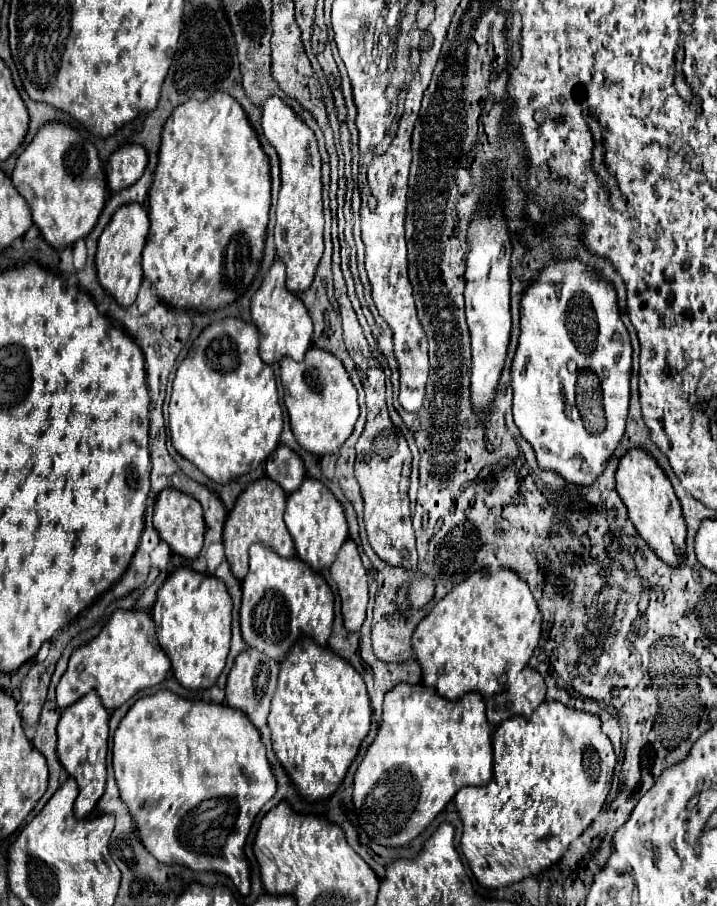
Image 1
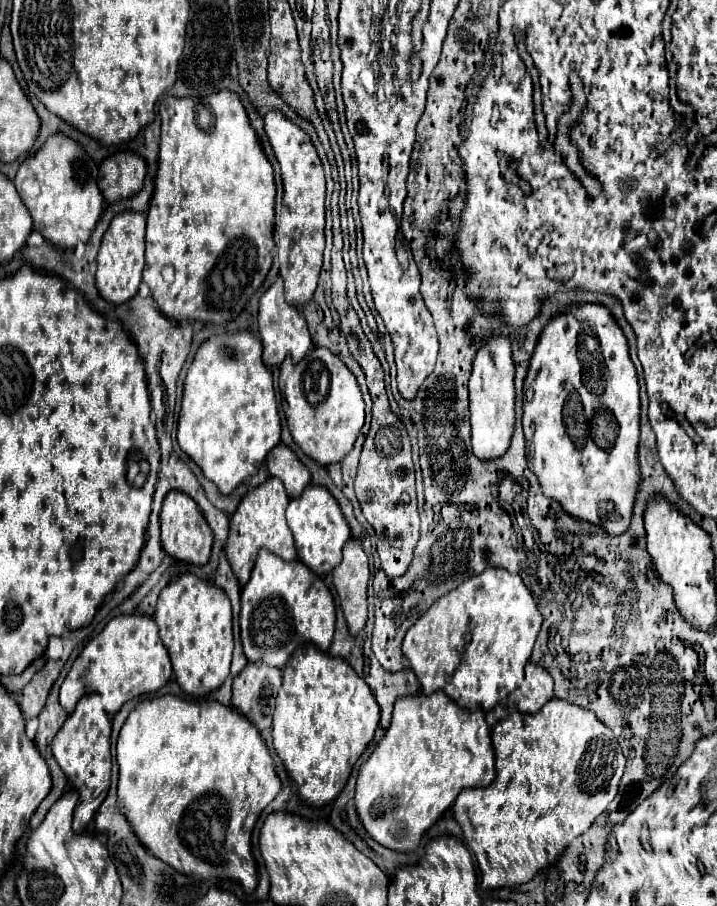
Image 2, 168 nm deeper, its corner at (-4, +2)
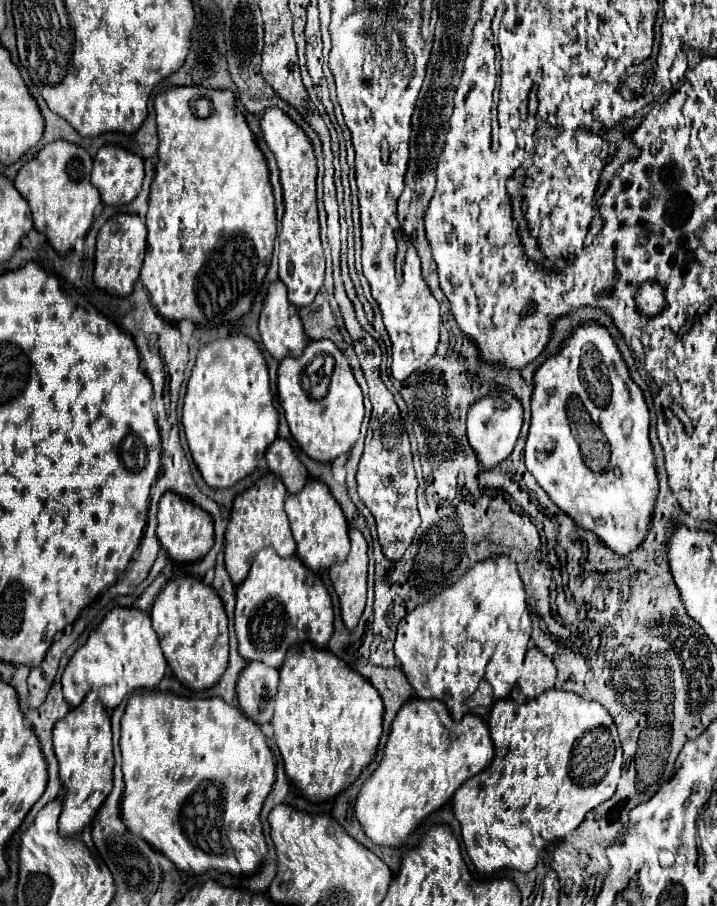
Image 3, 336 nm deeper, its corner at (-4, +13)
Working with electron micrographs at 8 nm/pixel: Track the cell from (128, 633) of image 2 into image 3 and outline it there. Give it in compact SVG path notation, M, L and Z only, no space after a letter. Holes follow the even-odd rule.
M114 608L112 612L106 614L104 622L88 636L86 644L80 646L76 650L76 654L70 658L64 674L62 674L62 690L64 690L64 698L68 700L68 704L72 704L72 708L76 704L80 704L84 700L84 696L88 692L96 692L100 702L104 704L104 710L111 716L112 711L124 700L126 694L130 694L132 690L138 688L156 688L166 672L166 658L160 650L160 642L158 636L150 624L150 616L142 610L136 608Z

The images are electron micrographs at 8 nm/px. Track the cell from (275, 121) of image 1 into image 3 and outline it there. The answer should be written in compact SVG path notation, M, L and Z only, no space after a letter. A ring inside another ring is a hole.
M268 108L268 112L264 112L260 128L280 168L280 182L284 190L286 212L278 234L280 280L288 288L288 300L296 308L302 308L312 304L316 292L324 282L324 252L320 244L320 224L316 210L316 158L306 134L278 108Z

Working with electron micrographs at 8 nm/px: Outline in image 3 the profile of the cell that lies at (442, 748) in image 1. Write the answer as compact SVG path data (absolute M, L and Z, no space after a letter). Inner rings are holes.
M412 698L404 708L400 708L384 748L384 758L376 772L362 786L356 800L356 818L362 824L366 836L380 846L402 846L410 832L434 810L444 806L452 794L472 776L480 774L494 756L492 740L488 736L488 726L482 718L468 714L460 722L454 722L446 704L440 700L418 700Z

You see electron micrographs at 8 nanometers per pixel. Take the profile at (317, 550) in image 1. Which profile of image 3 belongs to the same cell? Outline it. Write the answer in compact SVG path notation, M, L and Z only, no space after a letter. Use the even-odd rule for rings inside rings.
M308 480L308 484L296 496L290 494L286 498L284 510L288 514L290 530L296 540L296 556L304 562L304 566L318 572L330 568L336 562L342 562L348 556L348 522L340 512L340 504L332 500L332 494L328 492L326 484L320 484L320 480Z

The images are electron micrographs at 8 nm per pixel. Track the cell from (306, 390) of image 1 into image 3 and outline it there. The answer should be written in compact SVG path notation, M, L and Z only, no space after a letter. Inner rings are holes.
M330 340L310 342L300 358L284 358L278 368L278 400L284 408L290 432L300 448L316 462L332 462L340 454L348 454L356 436L360 434L360 424L364 420L362 390L350 370L346 356Z

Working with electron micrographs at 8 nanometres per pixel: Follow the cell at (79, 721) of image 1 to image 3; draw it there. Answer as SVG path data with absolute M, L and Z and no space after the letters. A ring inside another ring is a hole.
M90 692L80 706L72 708L72 712L68 712L64 720L56 722L54 752L58 760L60 780L64 784L64 800L62 800L64 810L60 814L60 836L72 838L92 824L94 814L112 792L114 756L112 756L110 716L94 692Z

